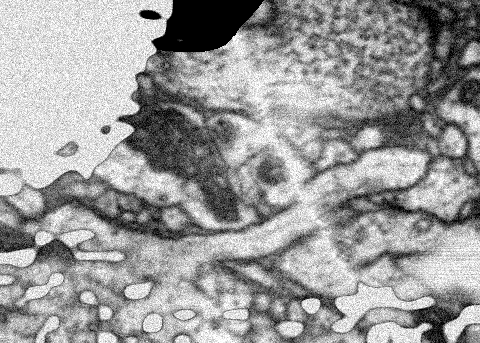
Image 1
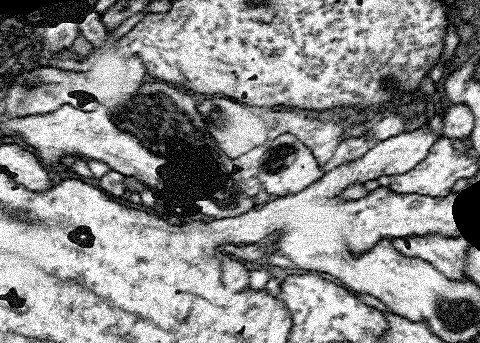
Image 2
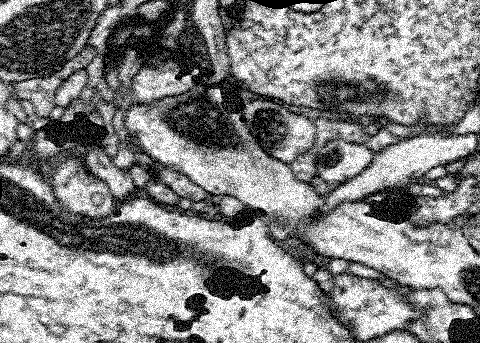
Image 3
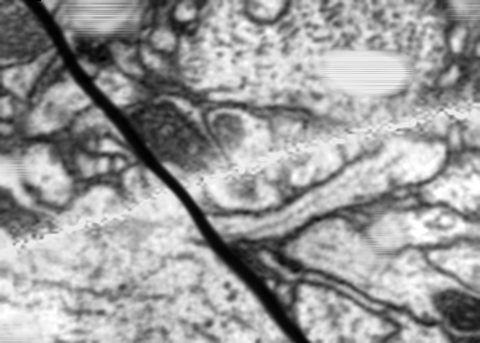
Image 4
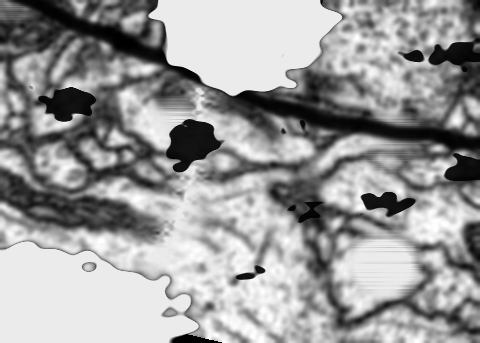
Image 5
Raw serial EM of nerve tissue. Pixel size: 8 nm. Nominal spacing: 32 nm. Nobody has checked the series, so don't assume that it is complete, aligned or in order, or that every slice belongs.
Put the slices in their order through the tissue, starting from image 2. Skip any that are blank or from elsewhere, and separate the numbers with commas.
2, 1, 4, 5, 3

